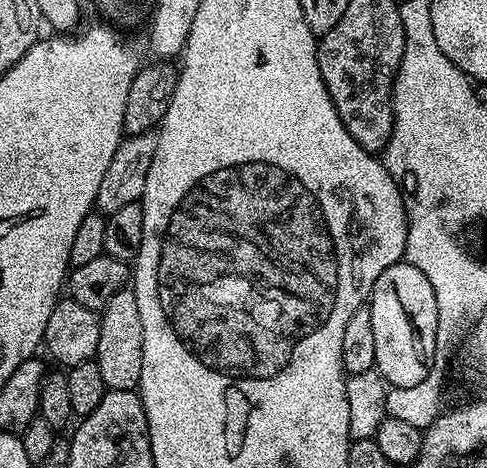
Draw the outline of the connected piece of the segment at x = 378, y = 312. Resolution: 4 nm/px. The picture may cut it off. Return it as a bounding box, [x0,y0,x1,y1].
[368,260,438,388]

